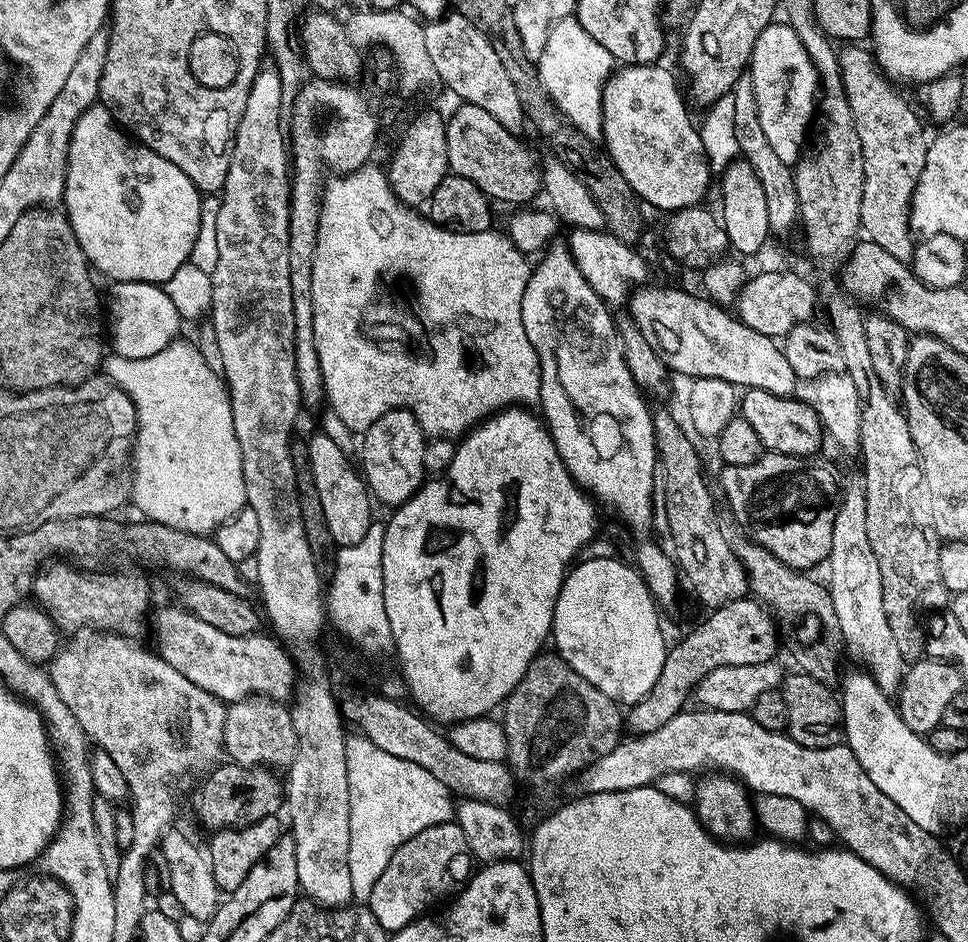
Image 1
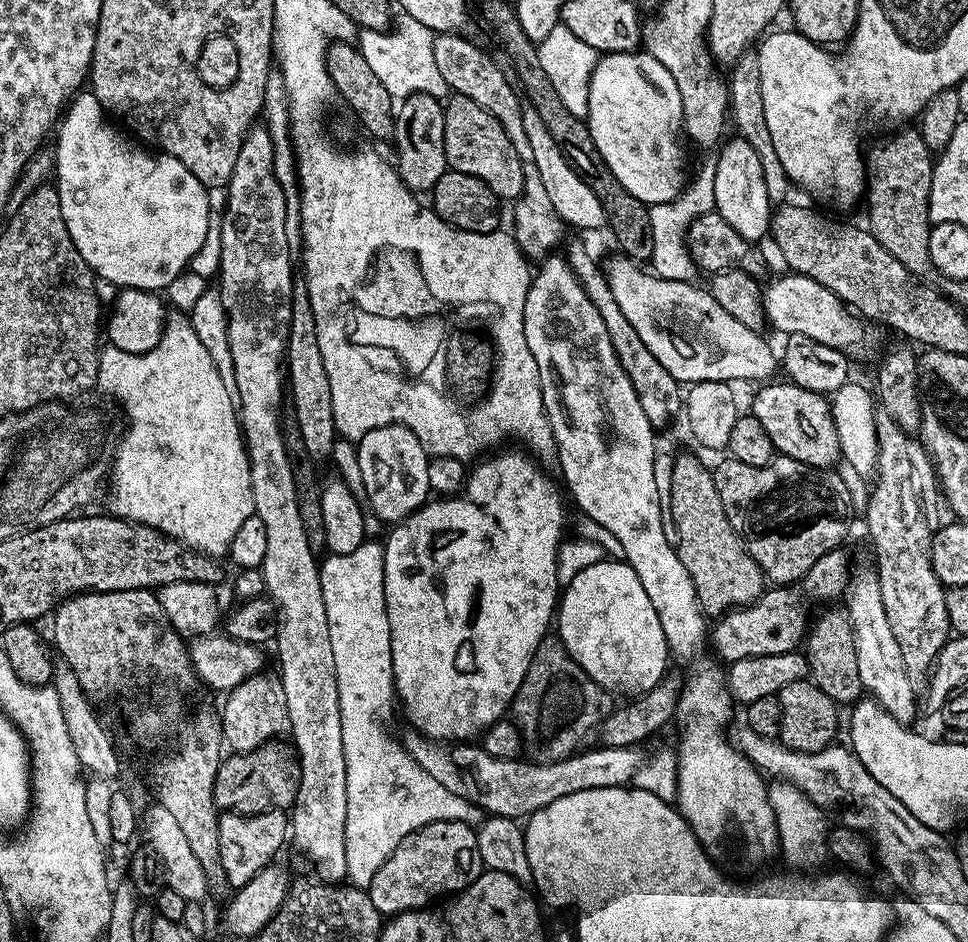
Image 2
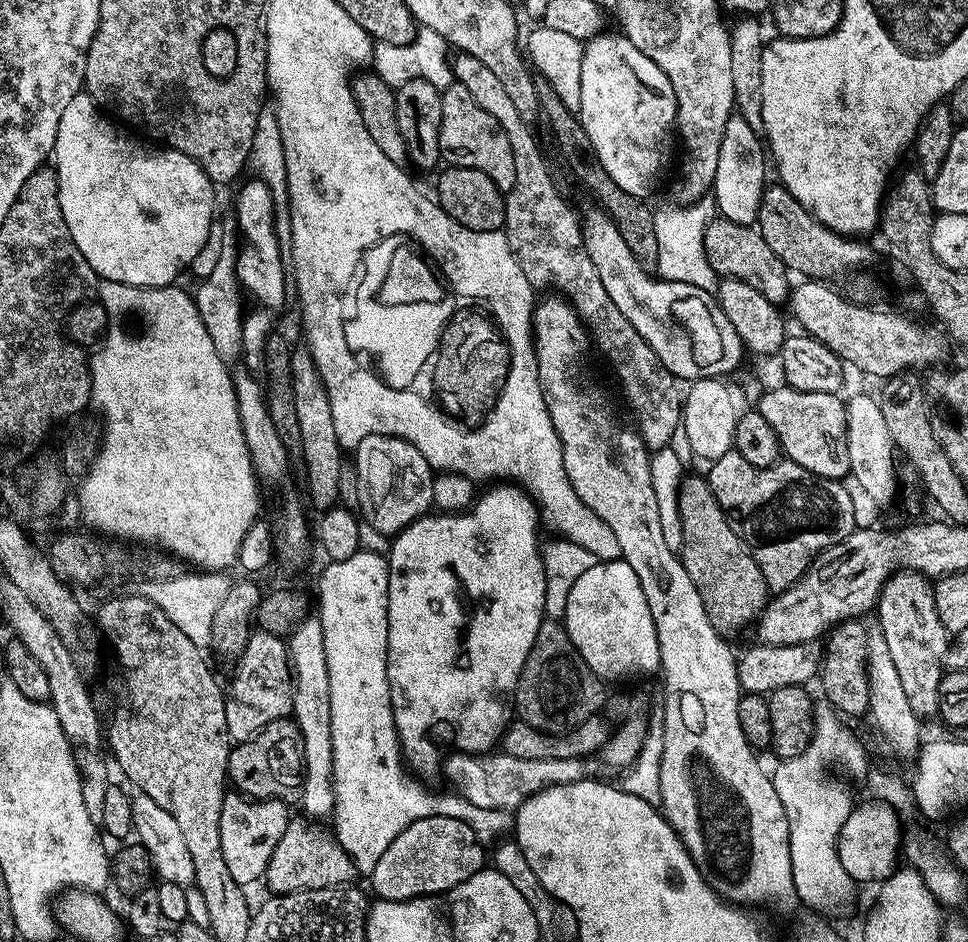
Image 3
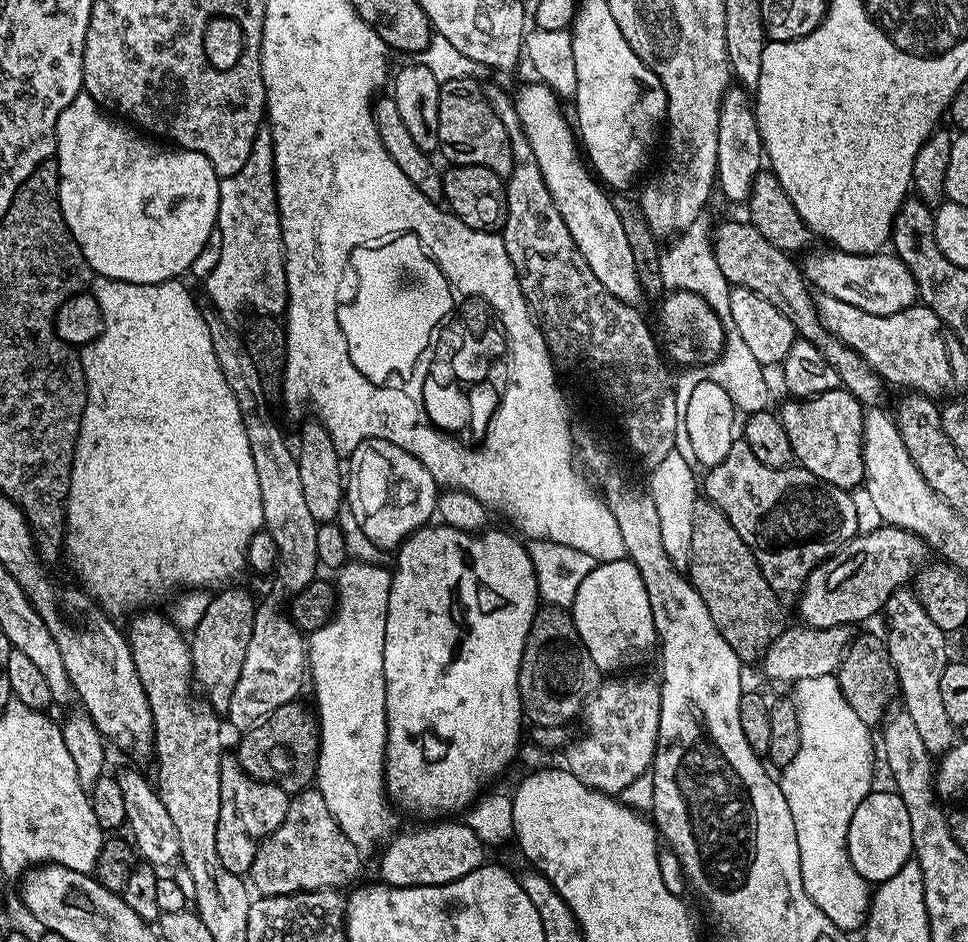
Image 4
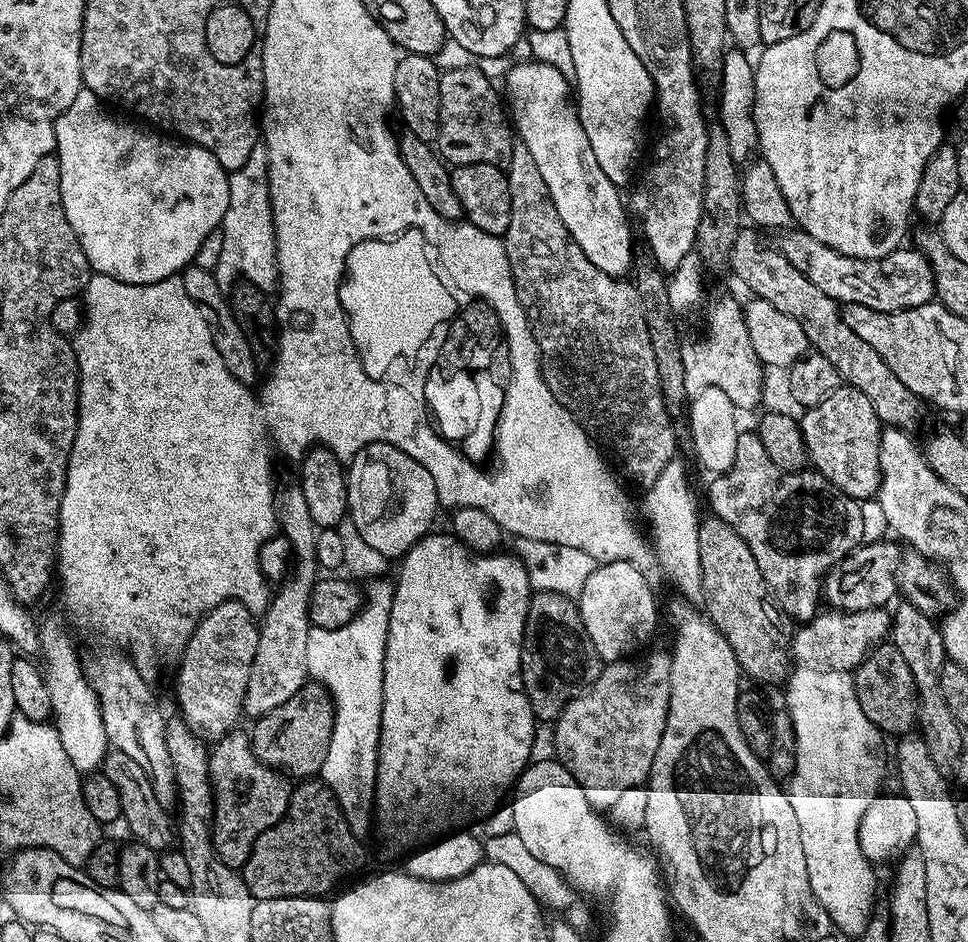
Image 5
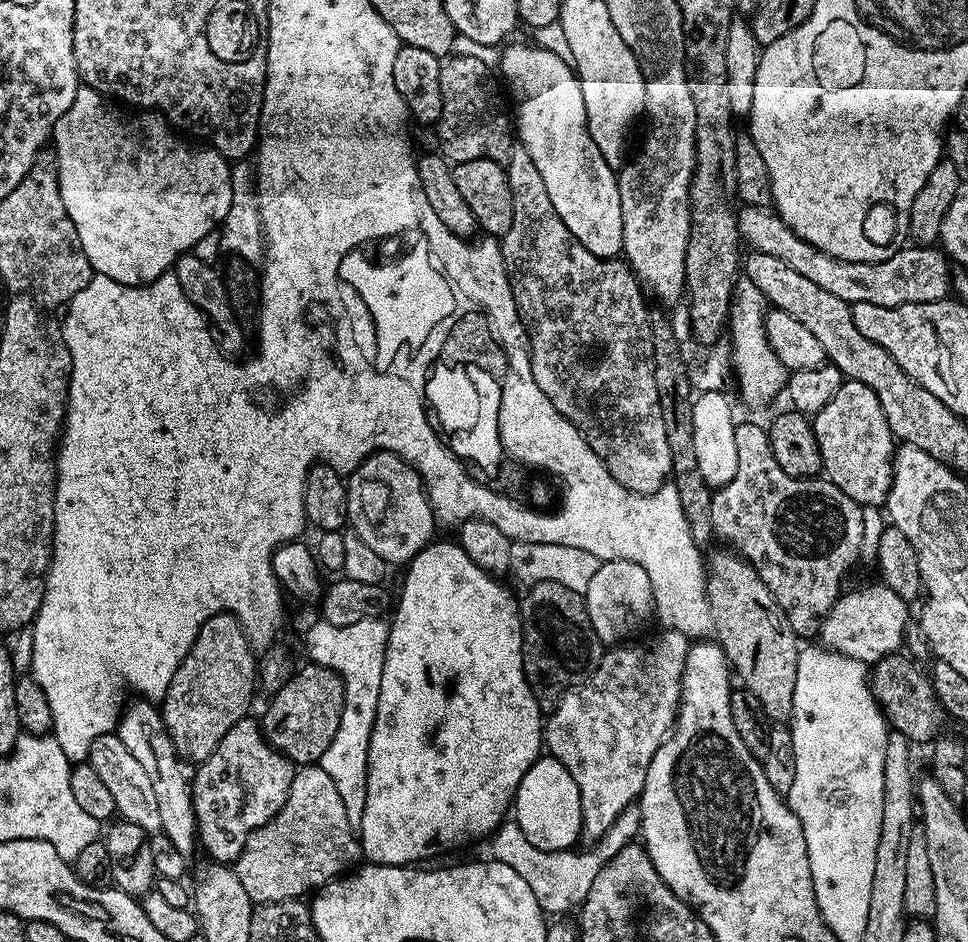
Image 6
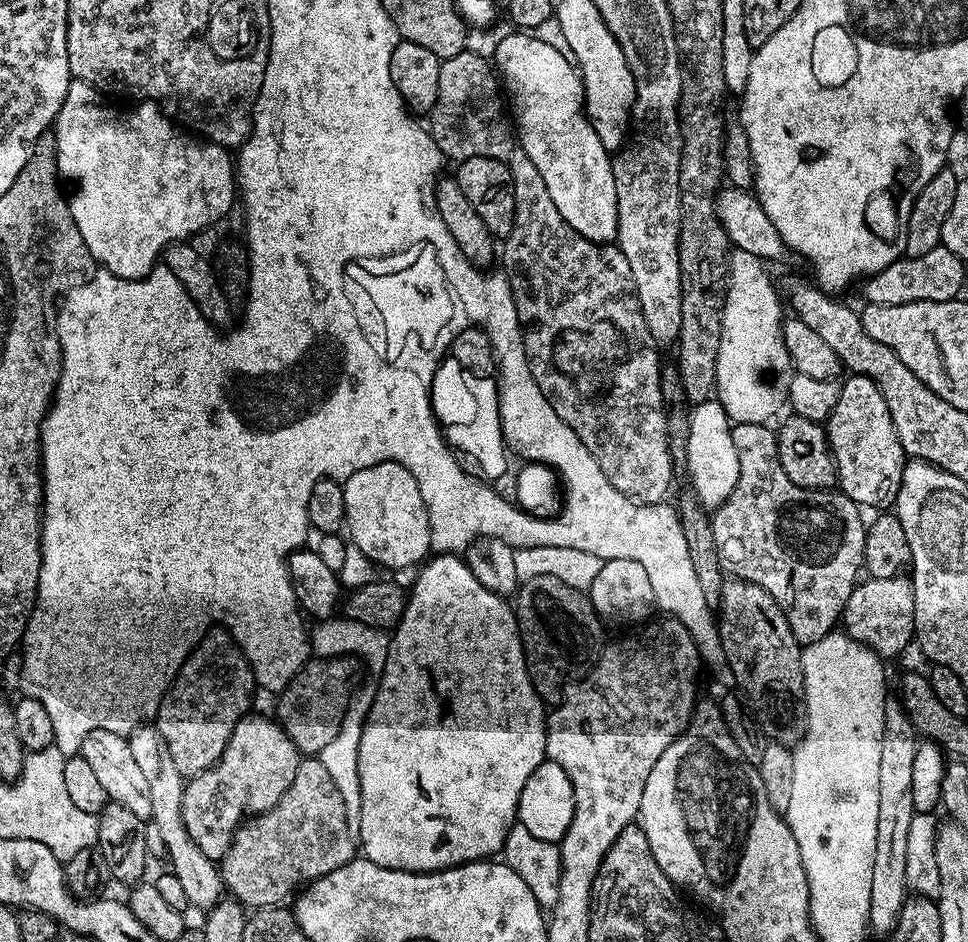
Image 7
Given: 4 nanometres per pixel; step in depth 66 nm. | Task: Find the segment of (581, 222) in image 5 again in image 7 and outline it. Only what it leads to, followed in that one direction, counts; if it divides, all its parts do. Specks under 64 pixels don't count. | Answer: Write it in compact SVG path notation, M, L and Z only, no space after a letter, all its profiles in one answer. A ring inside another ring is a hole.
M512 30L509 36L502 37L496 44L494 68L506 89L507 99L510 101L510 112L514 117L514 131L518 137L519 147L524 149L524 153L528 155L530 162L534 162L534 166L538 166L538 174L542 174L542 182L546 182L546 190L550 193L554 206L558 206L558 214L562 214L565 222L574 226L574 230L578 230L578 234L582 234L582 238L586 238L590 242L607 244L615 241L616 227L618 226L618 194L614 186L612 156L604 149L602 142L598 142L598 134L594 134L594 126L590 126L588 117L584 115L584 86L573 61L562 58L562 54L558 54L558 50L552 49L551 46L546 46L546 42L538 42L535 34L529 34L524 30Z

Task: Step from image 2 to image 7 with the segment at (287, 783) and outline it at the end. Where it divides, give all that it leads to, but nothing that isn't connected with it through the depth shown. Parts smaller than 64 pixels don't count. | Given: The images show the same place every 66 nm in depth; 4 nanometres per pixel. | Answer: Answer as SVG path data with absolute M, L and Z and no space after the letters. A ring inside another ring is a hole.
M351 656L309 658L279 693L275 719L301 754L319 754L338 735L348 703L358 688L356 664Z

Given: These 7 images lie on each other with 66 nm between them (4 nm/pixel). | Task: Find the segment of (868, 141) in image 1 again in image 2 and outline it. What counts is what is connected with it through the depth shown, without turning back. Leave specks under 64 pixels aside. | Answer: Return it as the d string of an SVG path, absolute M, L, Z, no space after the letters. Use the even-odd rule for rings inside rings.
M915 127L904 128L878 141L866 152L866 227L882 247L906 266L906 270L921 278L933 271L928 250L928 202L933 163L934 154Z

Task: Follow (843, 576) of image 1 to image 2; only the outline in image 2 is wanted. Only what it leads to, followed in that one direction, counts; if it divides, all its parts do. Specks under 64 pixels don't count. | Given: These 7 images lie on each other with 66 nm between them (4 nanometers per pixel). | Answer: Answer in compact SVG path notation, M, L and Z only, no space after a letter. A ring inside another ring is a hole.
M871 567L851 573L842 603L845 604L843 607L854 632L854 658L858 662L861 689L880 703L899 724L911 725L911 720L916 716L917 689L906 674L902 650L894 639L894 630L890 630L890 622L886 619L886 606L882 606L880 583Z

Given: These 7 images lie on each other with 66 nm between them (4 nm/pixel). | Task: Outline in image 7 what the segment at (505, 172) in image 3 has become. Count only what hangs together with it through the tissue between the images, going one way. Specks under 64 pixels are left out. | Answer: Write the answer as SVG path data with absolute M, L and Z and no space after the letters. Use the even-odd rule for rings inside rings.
M465 50L443 61L438 74L438 102L430 113L430 131L440 152L452 162L466 158L511 160L518 137L506 107L506 96L493 65L484 56Z

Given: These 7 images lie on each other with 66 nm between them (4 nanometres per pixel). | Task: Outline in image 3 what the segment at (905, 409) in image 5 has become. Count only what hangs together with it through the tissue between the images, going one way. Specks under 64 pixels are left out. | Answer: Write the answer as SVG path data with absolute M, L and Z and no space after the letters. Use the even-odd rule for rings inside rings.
M715 218L705 228L704 246L706 258L720 278L728 277L746 282L746 286L754 286L758 294L762 294L771 304L780 306L790 296L790 273L784 264L766 246L766 238L762 238L760 229L750 224L730 222L723 218Z

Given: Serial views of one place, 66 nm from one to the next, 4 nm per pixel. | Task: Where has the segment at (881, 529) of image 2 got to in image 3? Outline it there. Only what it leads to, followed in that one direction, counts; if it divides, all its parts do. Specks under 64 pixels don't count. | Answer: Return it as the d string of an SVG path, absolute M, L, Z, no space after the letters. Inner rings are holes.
M895 572L882 586L874 616L880 619L879 635L884 637L890 658L898 670L898 678L910 701L914 714L935 717L940 710L940 677L945 671L944 655L948 652L950 634L938 618L929 577L919 572Z

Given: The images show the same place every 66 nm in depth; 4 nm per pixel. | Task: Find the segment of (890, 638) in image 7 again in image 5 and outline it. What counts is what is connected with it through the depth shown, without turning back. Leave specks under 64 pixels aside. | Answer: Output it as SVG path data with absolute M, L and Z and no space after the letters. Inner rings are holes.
M871 608L861 612L821 611L807 621L790 640L790 652L800 659L801 665L810 668L826 668L833 672L851 673L860 667L865 656L881 643L890 632L890 616L884 608Z

